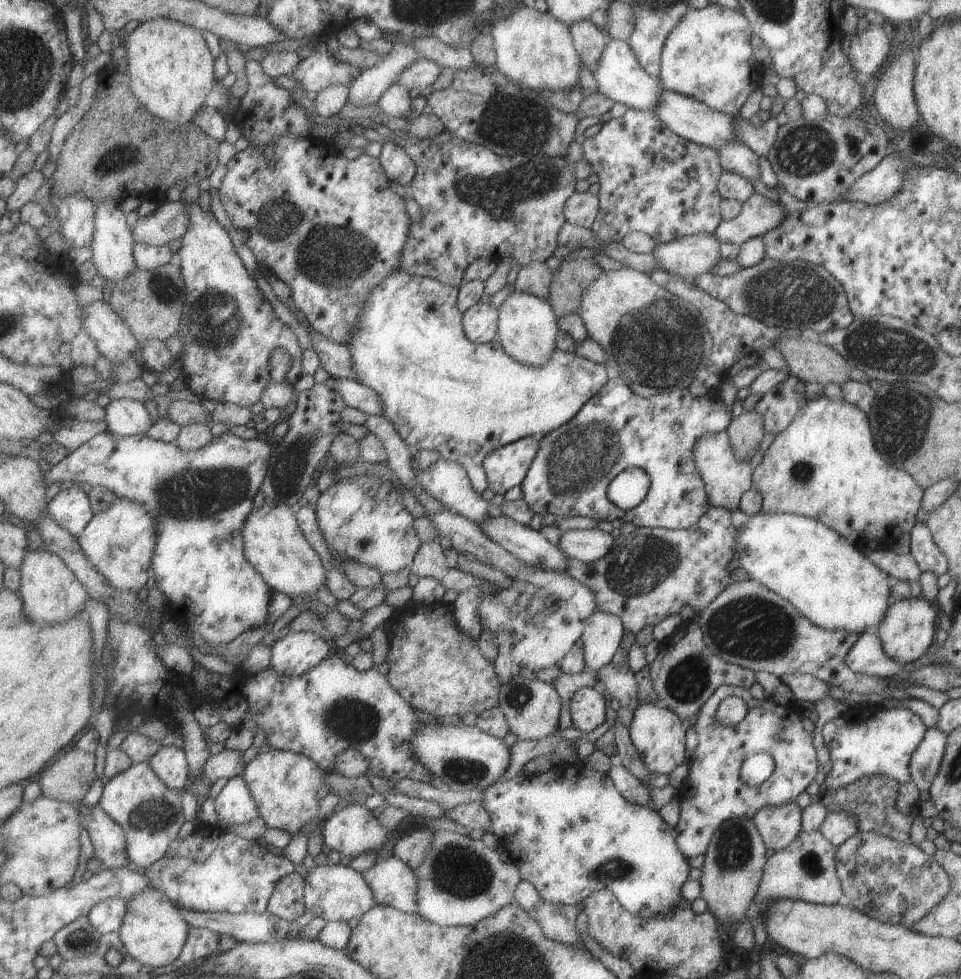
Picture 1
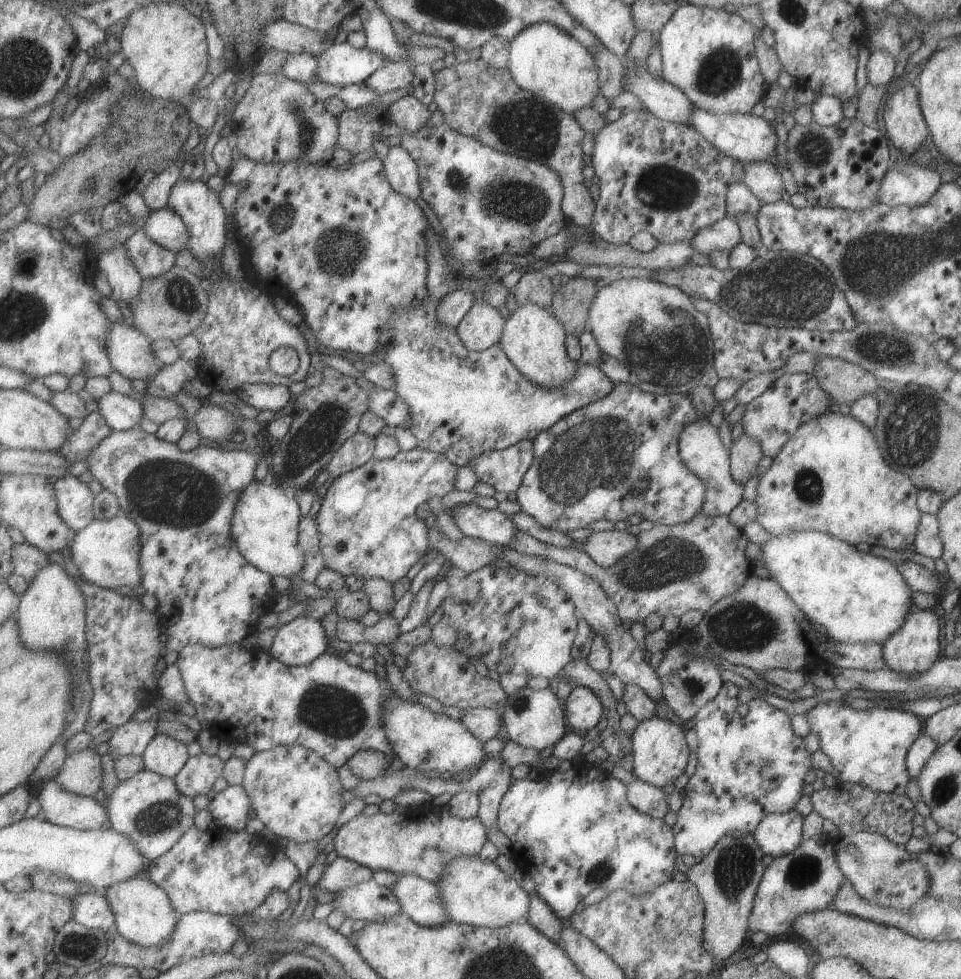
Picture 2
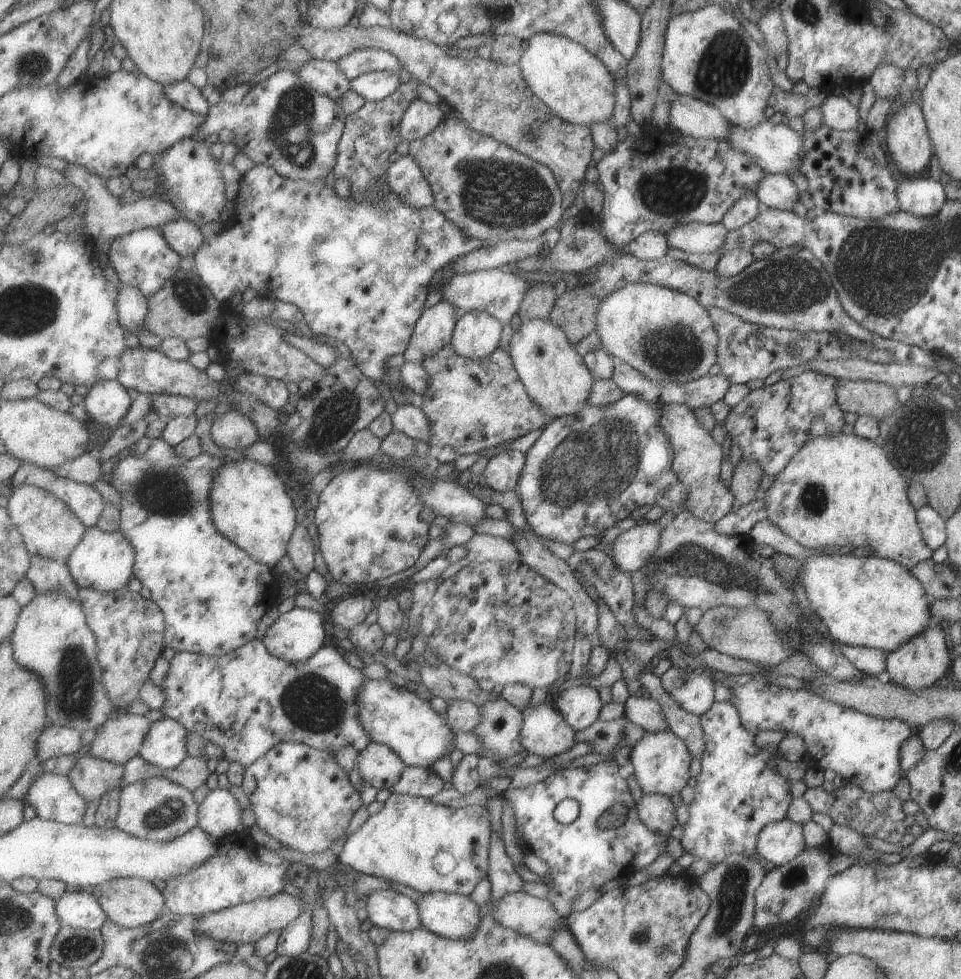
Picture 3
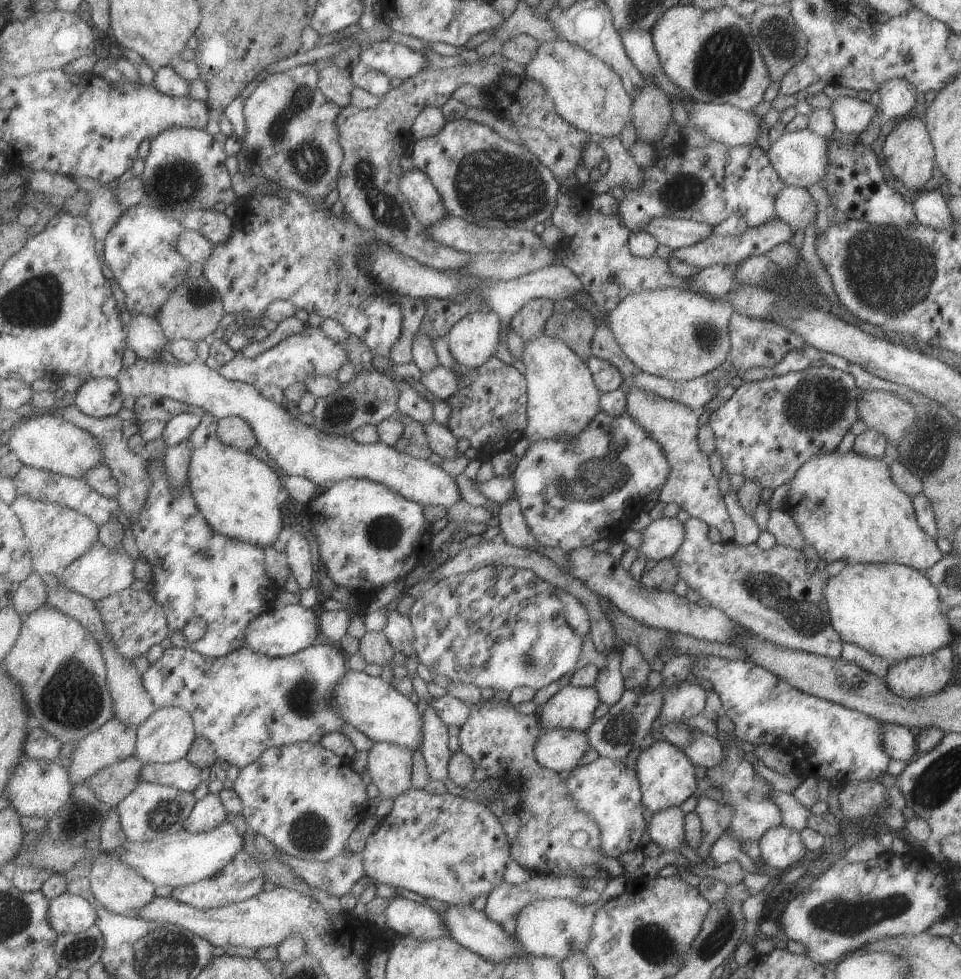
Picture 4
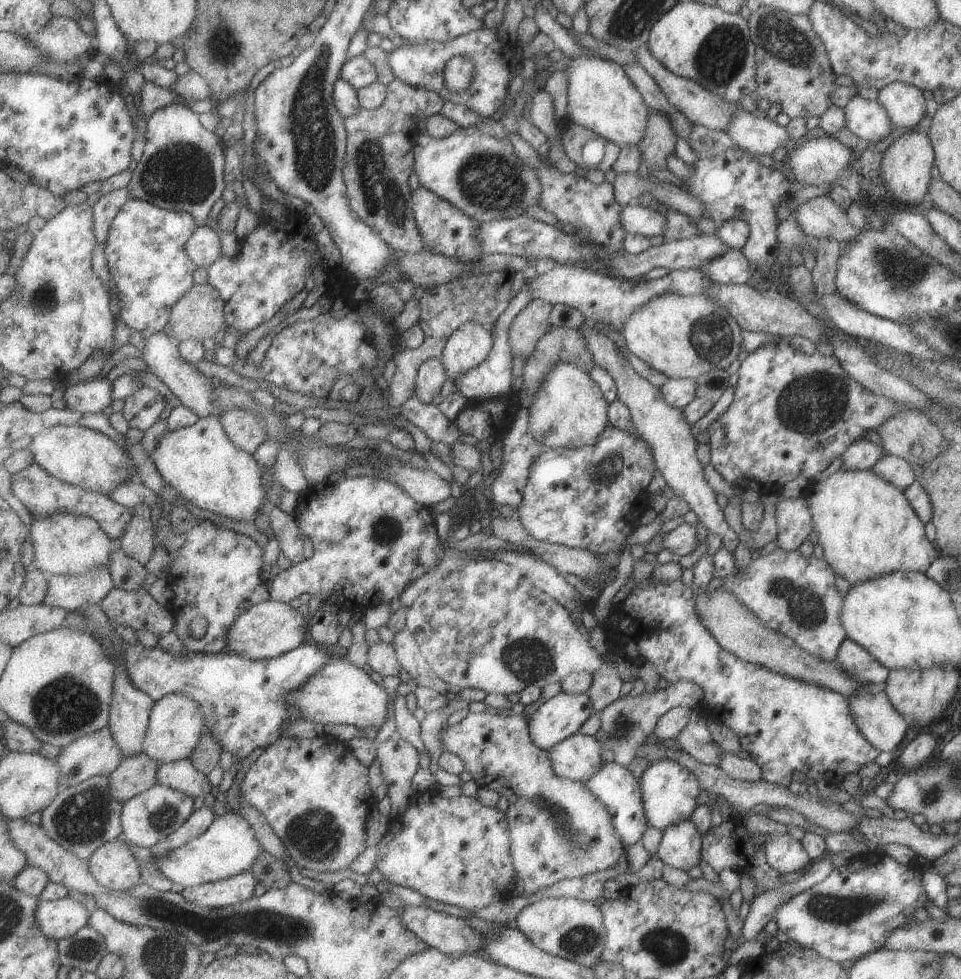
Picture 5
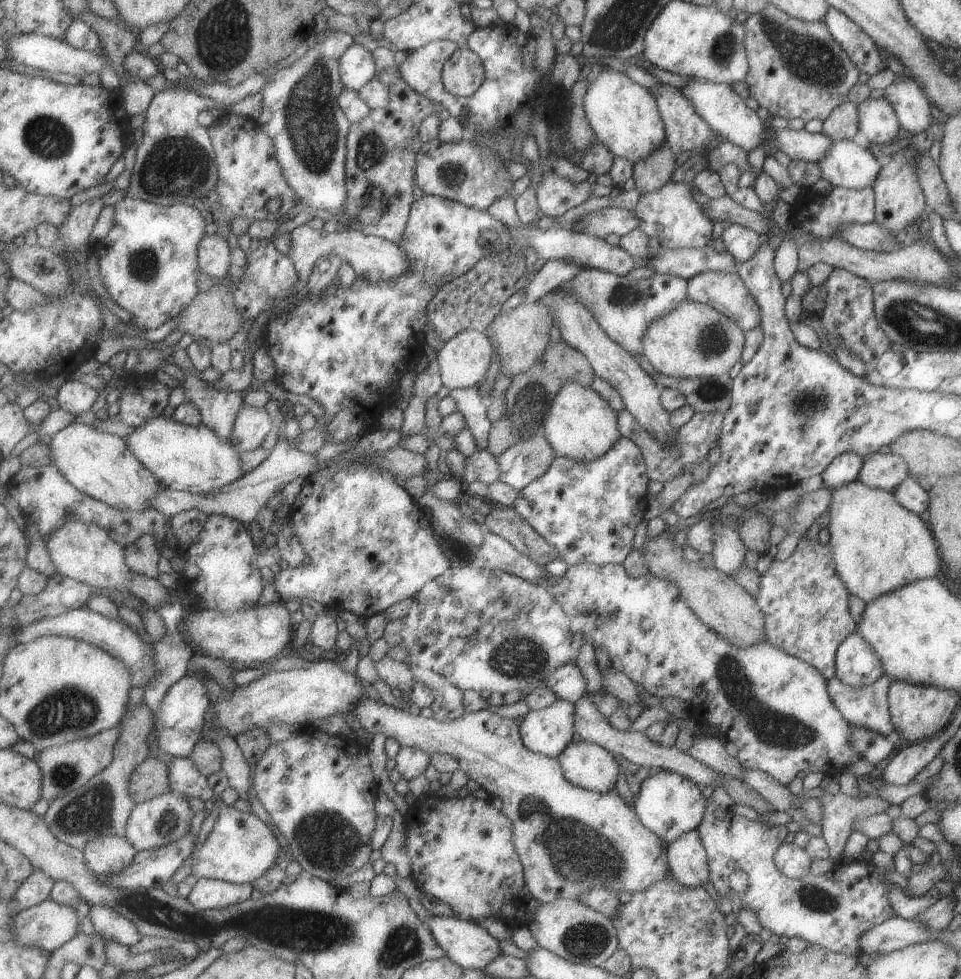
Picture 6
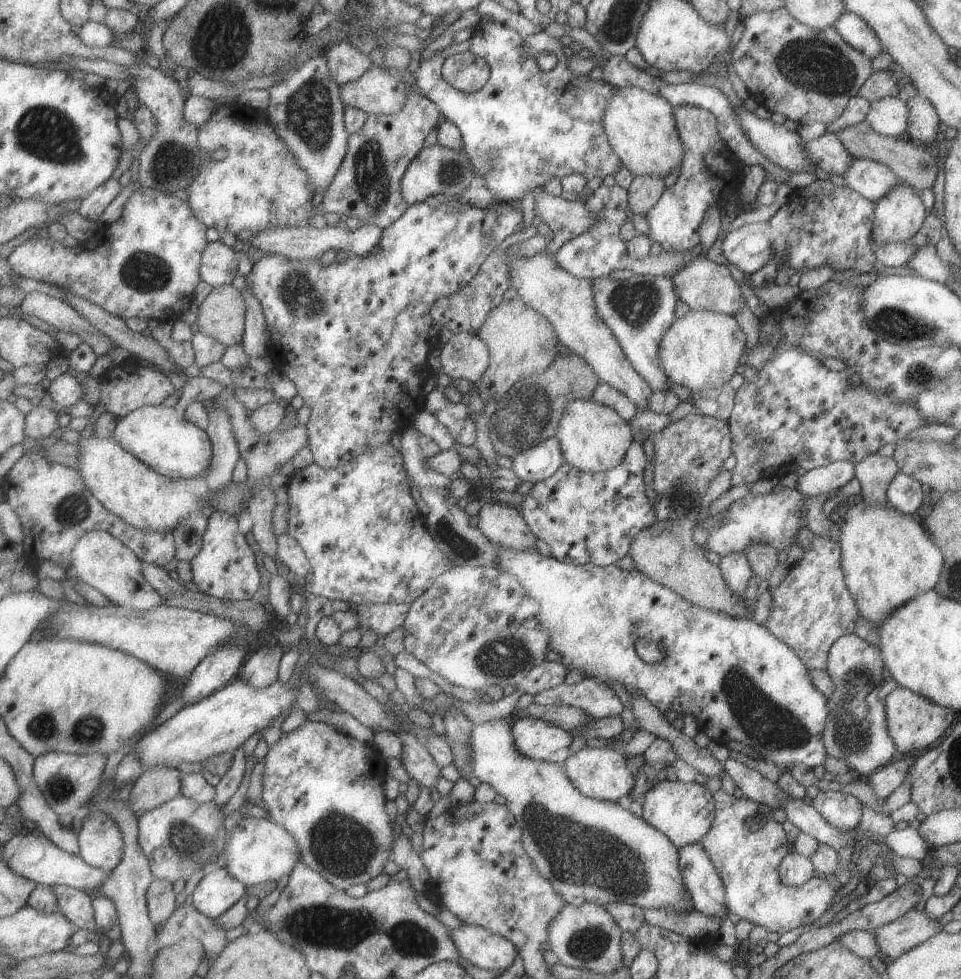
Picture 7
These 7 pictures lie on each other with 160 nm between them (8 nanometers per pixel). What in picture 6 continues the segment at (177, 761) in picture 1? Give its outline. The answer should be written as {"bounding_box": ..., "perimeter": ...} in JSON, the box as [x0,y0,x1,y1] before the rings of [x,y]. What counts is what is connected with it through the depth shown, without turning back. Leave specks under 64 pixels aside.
{"bounding_box":[157,674,212,757],"perimeter":[[[186,674],[182,679],[172,685],[161,703],[161,712],[157,714],[157,742],[161,752],[173,754],[175,757],[190,757],[193,750],[204,738],[205,720],[208,717],[212,699],[209,696],[207,682],[201,676]]]}

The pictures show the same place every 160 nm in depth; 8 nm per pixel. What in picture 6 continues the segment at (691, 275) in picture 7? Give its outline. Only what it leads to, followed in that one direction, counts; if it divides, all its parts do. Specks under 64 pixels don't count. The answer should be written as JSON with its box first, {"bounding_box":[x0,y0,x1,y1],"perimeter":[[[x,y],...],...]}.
{"bounding_box":[686,272,761,332],"perimeter":[[[701,272],[701,274],[693,276],[693,278],[689,278],[687,280],[686,299],[713,308],[716,312],[723,314],[731,322],[737,324],[743,332],[747,332],[747,330],[751,330],[755,326],[760,326],[761,310],[759,310],[755,298],[745,289],[741,278],[736,273]]]}

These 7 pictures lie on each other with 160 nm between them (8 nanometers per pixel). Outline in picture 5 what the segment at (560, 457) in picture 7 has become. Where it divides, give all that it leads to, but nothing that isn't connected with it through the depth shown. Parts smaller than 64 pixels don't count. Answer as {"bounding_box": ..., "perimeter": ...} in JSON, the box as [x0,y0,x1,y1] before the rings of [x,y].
{"bounding_box":[490,404,546,512],"perimeter":[[[527,404],[523,406],[517,412],[517,418],[513,422],[513,430],[509,430],[509,434],[505,436],[504,454],[501,464],[501,468],[496,470],[494,476],[495,482],[493,482],[490,492],[492,494],[492,500],[499,507],[502,505],[508,505],[516,512],[521,506],[521,502],[524,502],[524,491],[527,482],[529,482],[529,474],[531,474],[531,466],[535,462],[537,456],[541,456],[545,452],[546,447],[535,440],[535,436],[531,434],[529,430],[529,407]]]}

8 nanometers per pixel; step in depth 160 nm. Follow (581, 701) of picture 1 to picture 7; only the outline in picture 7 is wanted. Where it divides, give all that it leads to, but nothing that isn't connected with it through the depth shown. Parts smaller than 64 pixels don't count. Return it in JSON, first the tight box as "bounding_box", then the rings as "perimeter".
{"bounding_box":[513,718,574,764],"perimeter":[[[536,718],[519,719],[513,726],[517,750],[530,759],[565,764],[573,754],[574,736],[564,728]]]}

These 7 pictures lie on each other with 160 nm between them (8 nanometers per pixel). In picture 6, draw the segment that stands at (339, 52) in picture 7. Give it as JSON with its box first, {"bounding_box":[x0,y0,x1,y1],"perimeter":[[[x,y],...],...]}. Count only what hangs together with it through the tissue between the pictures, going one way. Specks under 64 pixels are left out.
{"bounding_box":[341,44,378,91],"perimeter":[[[361,44],[349,46],[341,59],[341,79],[344,87],[361,91],[378,74],[374,54]]]}

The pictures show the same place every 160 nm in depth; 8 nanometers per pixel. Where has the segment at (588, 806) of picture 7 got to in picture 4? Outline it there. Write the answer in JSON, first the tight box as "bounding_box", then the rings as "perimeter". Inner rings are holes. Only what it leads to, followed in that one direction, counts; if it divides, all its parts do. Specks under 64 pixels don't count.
{"bounding_box":[460,700,609,877],"perimeter":[[[488,700],[477,712],[472,712],[460,730],[460,749],[473,758],[476,768],[486,770],[488,776],[497,776],[498,780],[512,787],[511,792],[517,792],[521,797],[515,812],[520,820],[516,839],[512,842],[512,858],[521,867],[534,875],[543,874],[564,877],[569,875],[569,870],[595,867],[609,872],[609,855],[604,853],[600,845],[600,827],[583,809],[580,809],[573,797],[570,797],[566,778],[553,769],[544,767],[536,757],[536,746],[543,731],[542,724],[536,714],[520,714],[508,705],[508,702]],[[585,832],[587,840],[581,846],[573,844],[573,836]]]}

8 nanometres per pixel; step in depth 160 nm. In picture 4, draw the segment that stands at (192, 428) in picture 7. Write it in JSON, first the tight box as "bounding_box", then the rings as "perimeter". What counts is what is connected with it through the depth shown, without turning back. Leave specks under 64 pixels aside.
{"bounding_box":[187,412,287,548],"perimeter":[[[205,412],[201,424],[187,440],[192,452],[188,486],[197,506],[218,533],[263,548],[271,546],[287,535],[280,507],[283,492],[279,474],[250,451],[225,444],[218,434],[219,421],[214,414]]]}

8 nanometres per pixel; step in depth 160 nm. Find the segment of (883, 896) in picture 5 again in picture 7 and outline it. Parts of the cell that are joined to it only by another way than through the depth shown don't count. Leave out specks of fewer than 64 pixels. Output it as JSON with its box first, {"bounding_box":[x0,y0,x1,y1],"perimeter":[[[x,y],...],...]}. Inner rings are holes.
{"bounding_box":[699,788,837,935],"perimeter":[[[720,788],[713,793],[712,797],[714,819],[710,829],[700,838],[699,844],[705,849],[708,859],[713,863],[722,880],[728,912],[780,935],[792,928],[802,927],[804,924],[811,925],[816,918],[820,918],[823,912],[828,910],[831,897],[837,890],[833,890],[824,878],[818,877],[811,877],[800,887],[790,887],[780,881],[778,866],[790,845],[781,823],[777,823],[771,817],[772,810],[767,805],[752,801],[742,794],[735,796],[734,792],[728,794]],[[755,813],[763,816],[762,825],[756,831],[750,831],[746,828],[744,820],[747,815]]]}

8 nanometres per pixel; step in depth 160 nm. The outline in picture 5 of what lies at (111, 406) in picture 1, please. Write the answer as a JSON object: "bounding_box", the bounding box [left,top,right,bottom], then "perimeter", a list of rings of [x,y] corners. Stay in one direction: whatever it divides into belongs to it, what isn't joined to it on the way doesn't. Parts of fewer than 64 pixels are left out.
{"bounding_box":[63,378,113,413],"perimeter":[[[105,378],[68,385],[63,397],[65,406],[81,413],[99,413],[113,402],[113,387]]]}

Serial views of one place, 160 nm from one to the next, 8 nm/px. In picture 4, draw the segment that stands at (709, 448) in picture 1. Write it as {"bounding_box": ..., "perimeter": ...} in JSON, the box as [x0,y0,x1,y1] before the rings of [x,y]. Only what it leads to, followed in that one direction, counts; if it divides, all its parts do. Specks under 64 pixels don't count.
{"bounding_box":[625,387,734,541],"perimeter":[[[631,387],[625,389],[626,412],[661,447],[669,469],[665,484],[660,488],[658,500],[675,503],[690,517],[702,520],[708,527],[720,532],[722,541],[734,538],[734,528],[729,513],[717,489],[717,481],[709,469],[708,456],[697,447],[698,412],[677,401],[670,401],[646,390]]]}

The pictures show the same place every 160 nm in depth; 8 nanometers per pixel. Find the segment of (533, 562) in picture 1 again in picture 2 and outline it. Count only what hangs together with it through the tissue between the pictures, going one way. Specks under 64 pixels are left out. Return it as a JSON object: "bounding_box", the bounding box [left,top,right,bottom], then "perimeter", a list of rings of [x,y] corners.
{"bounding_box":[452,503,520,547],"perimeter":[[[474,503],[457,504],[452,510],[454,520],[464,536],[507,547],[517,540],[517,534],[520,533],[509,515],[501,513],[501,510],[485,510]]]}

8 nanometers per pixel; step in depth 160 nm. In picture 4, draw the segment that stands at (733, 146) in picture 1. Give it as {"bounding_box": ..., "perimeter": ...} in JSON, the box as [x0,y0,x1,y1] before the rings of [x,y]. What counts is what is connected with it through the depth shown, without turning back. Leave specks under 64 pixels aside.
{"bounding_box":[774,185,817,234],"perimeter":[[[785,185],[774,200],[776,216],[780,221],[790,226],[795,234],[797,230],[804,231],[815,220],[817,208],[813,198],[806,188]]]}

